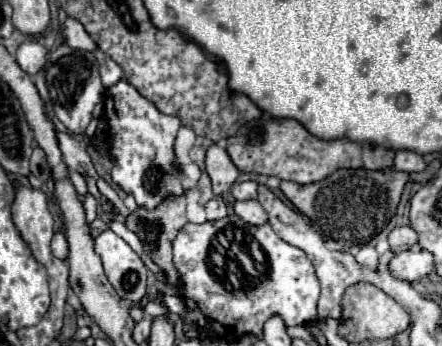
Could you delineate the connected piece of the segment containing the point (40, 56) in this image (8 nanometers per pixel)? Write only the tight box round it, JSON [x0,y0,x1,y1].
[17,40,47,74]

